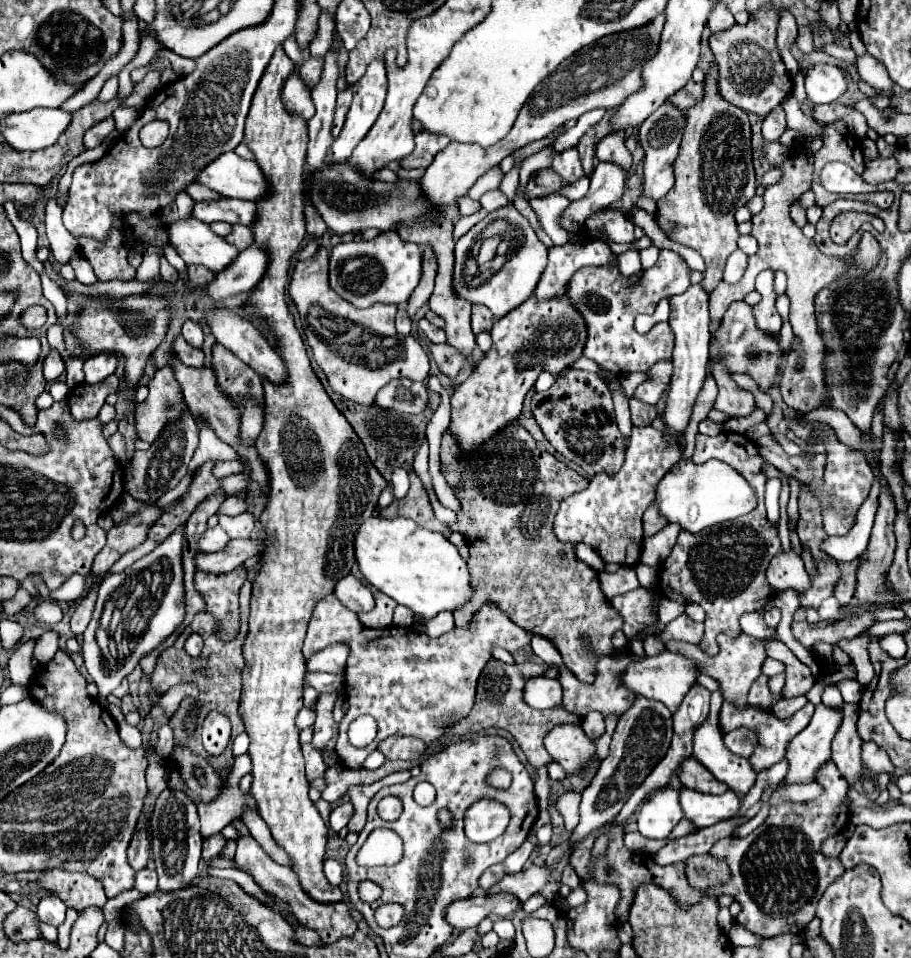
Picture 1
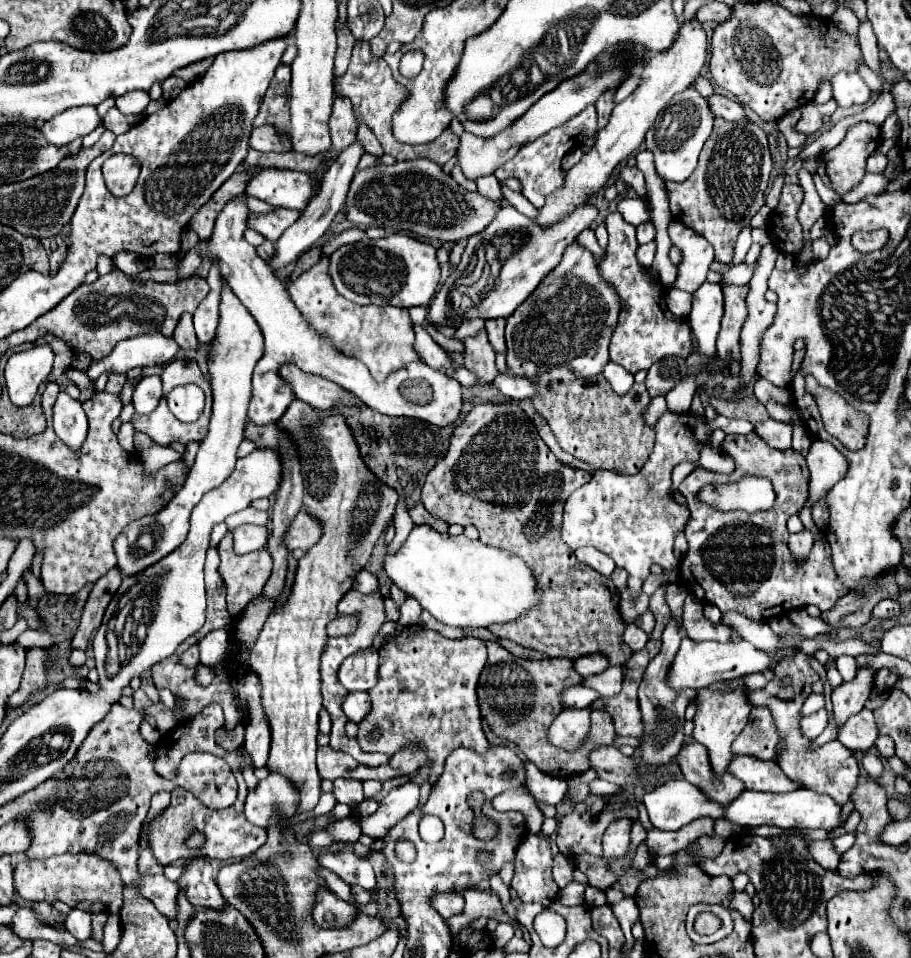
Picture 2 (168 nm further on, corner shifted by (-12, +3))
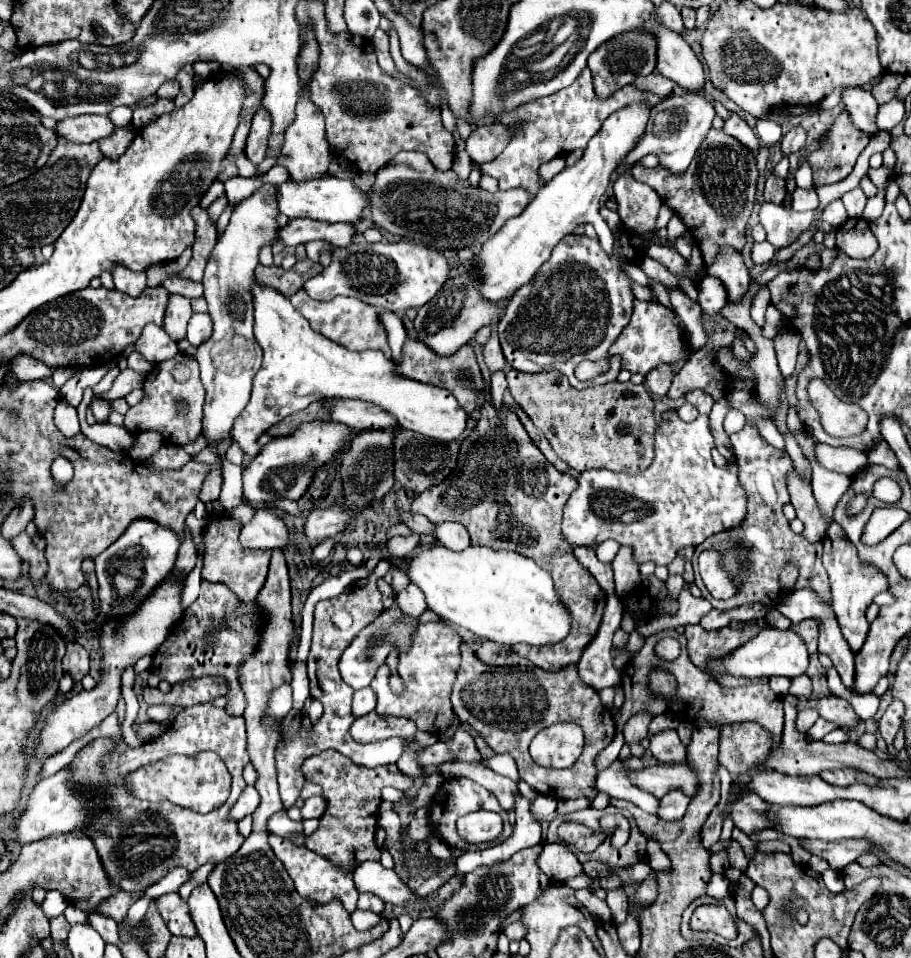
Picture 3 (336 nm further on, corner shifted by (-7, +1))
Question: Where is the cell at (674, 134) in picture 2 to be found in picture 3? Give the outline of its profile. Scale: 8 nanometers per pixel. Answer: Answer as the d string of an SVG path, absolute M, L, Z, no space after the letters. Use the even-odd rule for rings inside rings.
M696 94L664 98L662 102L656 104L656 108L652 108L646 132L640 140L640 146L636 146L626 156L626 164L630 164L630 160L640 160L646 154L654 154L654 156L658 156L660 166L664 166L672 174L682 174L690 166L702 140L706 138L708 130L712 128L714 114L716 114L714 106Z

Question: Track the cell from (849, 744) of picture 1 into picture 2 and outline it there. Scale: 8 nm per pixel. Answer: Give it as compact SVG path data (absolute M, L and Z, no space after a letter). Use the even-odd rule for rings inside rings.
M863 708L859 714L851 716L845 724L839 726L839 742L851 750L869 750L879 736L873 712Z

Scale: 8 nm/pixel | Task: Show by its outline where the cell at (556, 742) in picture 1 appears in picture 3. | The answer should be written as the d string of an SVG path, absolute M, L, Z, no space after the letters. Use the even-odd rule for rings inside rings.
M656 764L656 766L648 766L642 770L630 770L628 768L628 778L632 780L632 784L640 786L640 790L650 792L656 798L662 798L666 792L670 790L680 790L686 796L694 796L696 792L696 774L692 772L692 768L688 764Z

